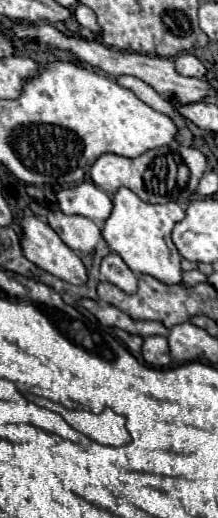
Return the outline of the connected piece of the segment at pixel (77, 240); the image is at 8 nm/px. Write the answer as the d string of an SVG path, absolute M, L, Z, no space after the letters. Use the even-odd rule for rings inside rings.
M51 210L47 214L47 220L59 238L75 252L93 252L95 244L101 238L101 226L85 216L67 216L61 210Z

